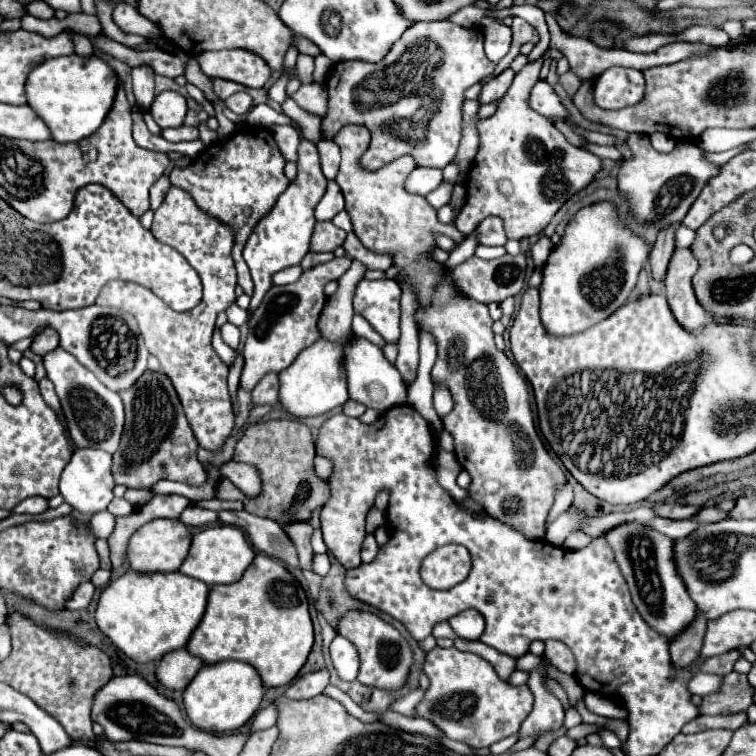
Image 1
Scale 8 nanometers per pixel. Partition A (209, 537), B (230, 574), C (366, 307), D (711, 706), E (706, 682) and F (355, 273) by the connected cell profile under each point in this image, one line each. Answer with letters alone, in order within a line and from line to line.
A B
C
D
E
F

